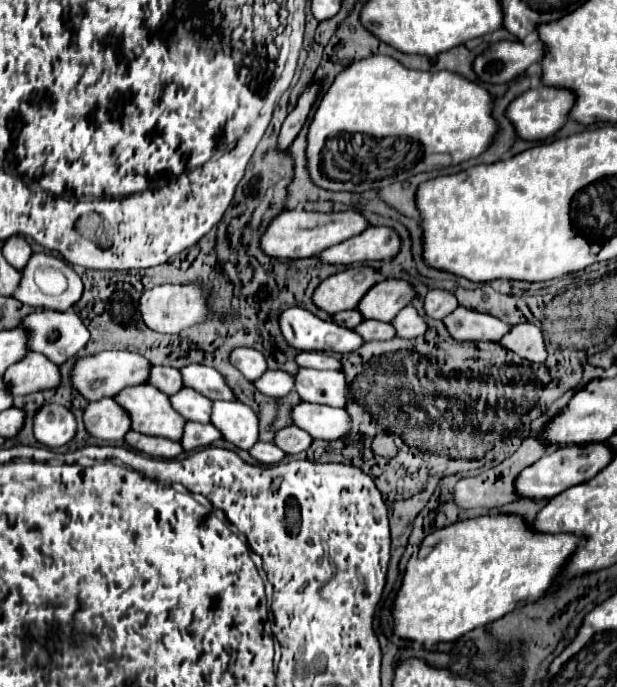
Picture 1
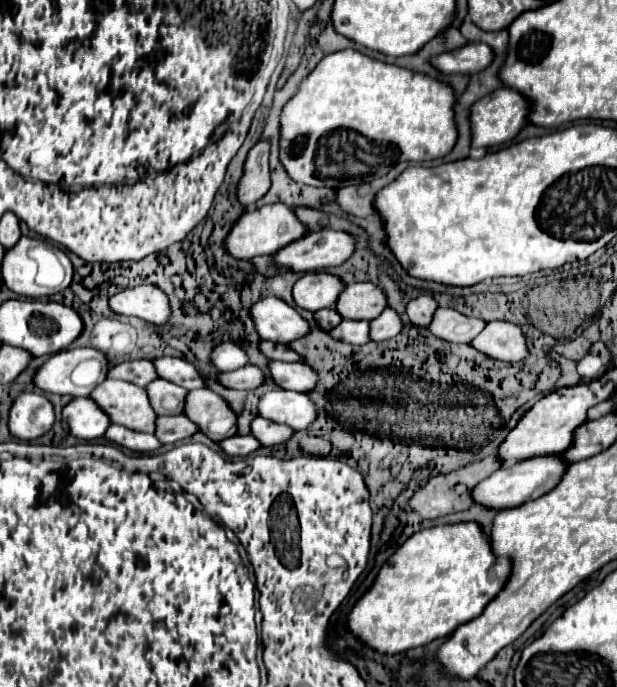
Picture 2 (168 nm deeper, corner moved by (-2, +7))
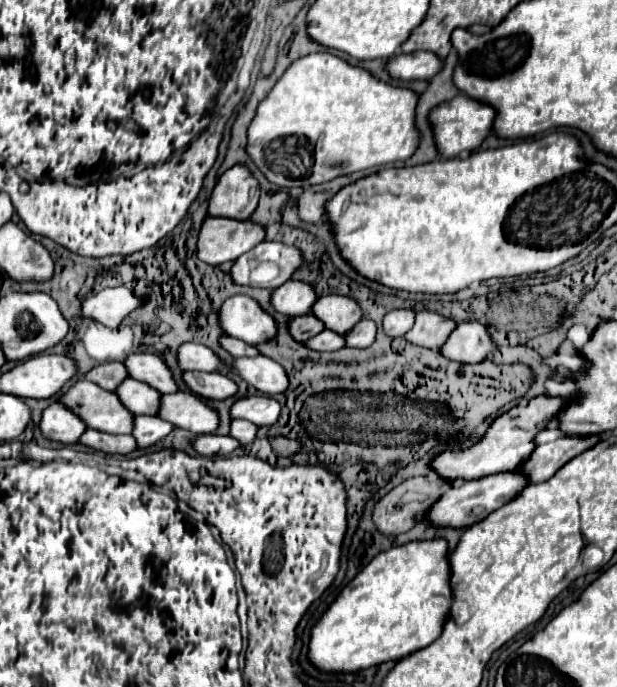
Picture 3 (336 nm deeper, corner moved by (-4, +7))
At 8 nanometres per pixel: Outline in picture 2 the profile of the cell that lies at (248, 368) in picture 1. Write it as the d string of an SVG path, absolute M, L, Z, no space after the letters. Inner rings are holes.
M227 341L227 343L221 343L213 349L211 361L219 371L235 371L235 369L241 369L249 363L249 355L237 343Z

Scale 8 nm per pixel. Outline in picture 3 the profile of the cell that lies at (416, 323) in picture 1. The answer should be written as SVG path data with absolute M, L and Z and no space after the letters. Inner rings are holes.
M361 319L351 331L347 331L345 347L355 347L355 349L369 347L375 341L375 333L377 333L377 325L369 319Z

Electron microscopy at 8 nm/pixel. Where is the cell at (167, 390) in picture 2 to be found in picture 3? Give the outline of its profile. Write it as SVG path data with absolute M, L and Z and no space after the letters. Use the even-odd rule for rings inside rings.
M125 379L117 389L115 395L123 399L123 407L127 407L133 415L157 415L159 409L159 391L153 387L135 381L135 379Z

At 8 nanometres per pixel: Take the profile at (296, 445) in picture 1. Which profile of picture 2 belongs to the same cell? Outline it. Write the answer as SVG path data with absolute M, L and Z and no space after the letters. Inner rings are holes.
M255 417L251 423L251 433L265 445L265 447L273 447L273 445L281 445L287 443L293 437L293 429L285 427L285 425L277 425L269 419L261 419Z

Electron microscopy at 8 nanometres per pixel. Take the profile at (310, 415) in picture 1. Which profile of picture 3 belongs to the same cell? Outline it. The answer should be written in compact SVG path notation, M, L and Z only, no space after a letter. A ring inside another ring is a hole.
M265 395L241 397L229 407L231 419L245 419L245 421L255 423L257 427L273 425L279 417L279 411L281 411L279 403Z

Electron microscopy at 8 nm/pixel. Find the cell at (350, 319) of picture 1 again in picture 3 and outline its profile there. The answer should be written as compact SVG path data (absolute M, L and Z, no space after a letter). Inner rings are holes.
M301 315L301 317L293 317L289 319L289 333L295 341L307 341L313 335L317 335L319 331L323 331L323 323L319 323L317 317L313 315Z

